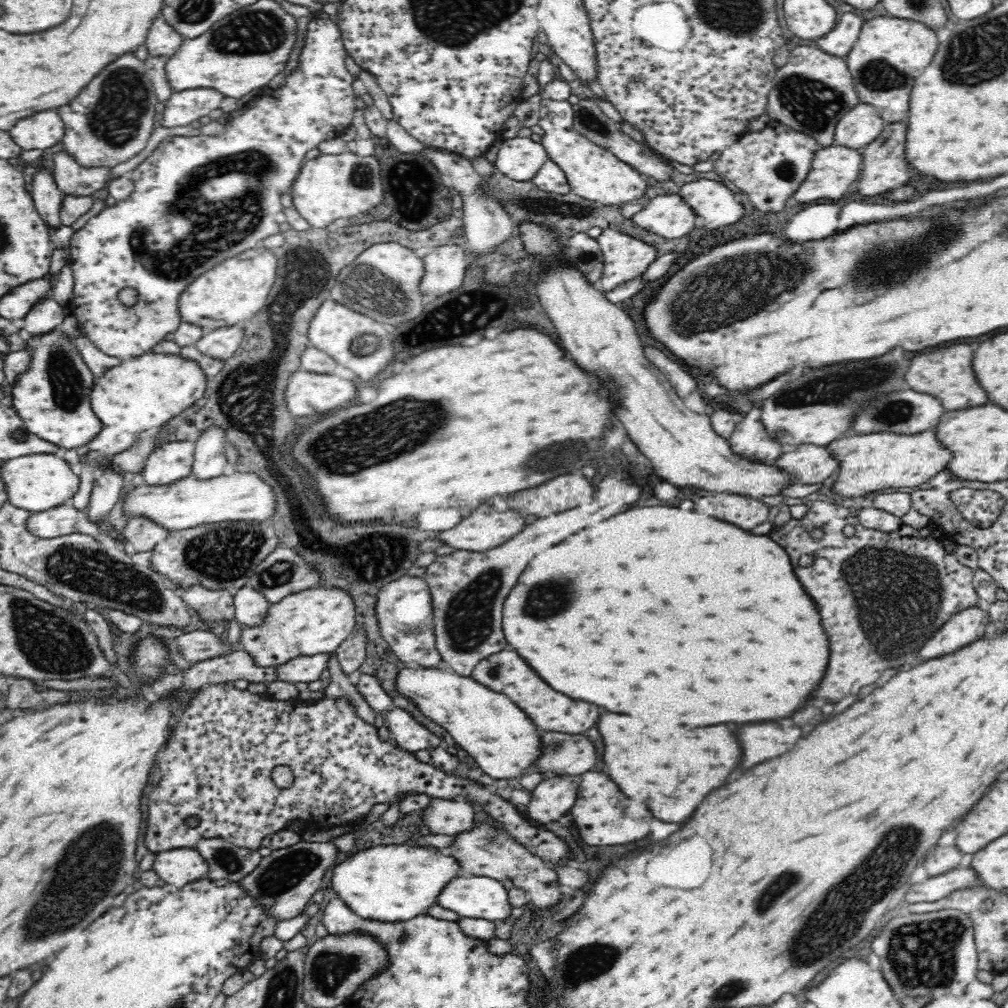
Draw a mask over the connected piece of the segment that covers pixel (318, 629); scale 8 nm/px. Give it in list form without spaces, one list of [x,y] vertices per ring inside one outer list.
[[[314,587],[269,604],[266,616],[256,626],[239,623],[237,644],[250,655],[256,667],[276,667],[299,656],[335,652],[354,632],[354,618],[354,601],[346,591],[336,587]]]

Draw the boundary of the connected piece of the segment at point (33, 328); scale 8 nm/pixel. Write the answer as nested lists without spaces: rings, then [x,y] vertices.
[[[49,293],[42,298],[26,316],[24,316],[24,329],[34,337],[35,335],[45,334],[55,330],[64,320],[67,309],[58,304],[56,300],[50,298]]]

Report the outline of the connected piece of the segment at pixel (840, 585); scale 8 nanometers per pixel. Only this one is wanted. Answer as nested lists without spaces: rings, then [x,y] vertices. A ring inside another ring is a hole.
[[[816,501],[812,506],[809,506],[809,510],[802,519],[790,520],[790,534],[788,534],[788,546],[786,546],[786,532],[784,532],[784,525],[776,526],[772,532],[770,532],[770,538],[774,542],[780,542],[780,546],[784,546],[784,550],[788,552],[788,556],[792,558],[792,566],[796,570],[796,576],[800,578],[804,590],[810,594],[810,598],[814,598],[818,610],[820,610],[820,620],[822,620],[822,626],[824,626],[824,632],[828,634],[828,642],[830,642],[830,666],[828,666],[828,672],[824,672],[824,678],[822,678],[822,684],[820,688],[816,688],[816,694],[812,694],[812,698],[828,698],[828,700],[840,700],[840,698],[846,698],[846,696],[856,696],[860,692],[860,688],[868,686],[868,684],[876,684],[876,680],[882,676],[882,672],[886,672],[888,668],[900,668],[900,666],[914,666],[914,660],[918,658],[918,652],[922,648],[928,639],[932,638],[935,632],[940,630],[941,626],[948,622],[955,614],[958,614],[961,610],[966,610],[968,607],[984,607],[984,603],[979,598],[976,589],[972,585],[972,576],[974,571],[969,567],[958,563],[958,560],[952,553],[946,553],[944,546],[940,542],[940,537],[935,535],[935,530],[931,526],[916,530],[910,525],[902,525],[898,530],[891,533],[883,533],[878,530],[872,530],[872,528],[866,528],[859,523],[857,516],[852,516],[852,512],[848,509],[848,504],[836,505],[825,501]],[[844,526],[854,526],[855,533],[853,537],[846,537],[842,532]],[[819,529],[822,531],[820,540],[815,540],[813,532]],[[802,554],[814,554],[815,561],[812,566],[808,568],[802,568],[798,566],[798,560]]]

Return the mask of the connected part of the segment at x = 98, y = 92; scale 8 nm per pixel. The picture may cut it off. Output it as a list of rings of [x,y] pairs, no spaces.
[[[124,52],[96,74],[76,98],[53,110],[64,121],[61,141],[67,152],[82,166],[113,167],[144,150],[157,122],[156,104],[145,63],[134,52]]]

